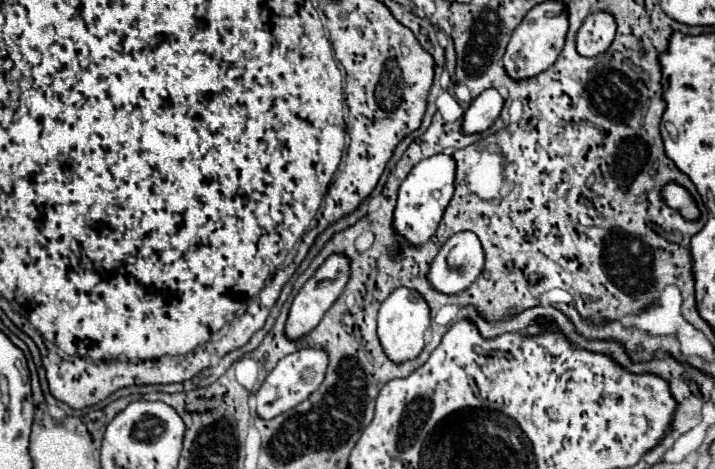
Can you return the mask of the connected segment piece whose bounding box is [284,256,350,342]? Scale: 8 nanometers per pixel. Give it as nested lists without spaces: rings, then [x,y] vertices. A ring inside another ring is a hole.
[[[330,256],[314,272],[314,276],[304,284],[304,288],[298,292],[298,296],[294,298],[294,302],[290,306],[288,320],[286,320],[286,326],[284,326],[284,334],[286,334],[288,340],[296,342],[296,340],[300,340],[302,336],[306,336],[308,332],[312,332],[318,326],[318,322],[322,320],[322,314],[326,314],[326,310],[336,302],[336,298],[344,290],[346,282],[348,282],[348,270],[350,270],[348,258],[344,258],[344,256]]]

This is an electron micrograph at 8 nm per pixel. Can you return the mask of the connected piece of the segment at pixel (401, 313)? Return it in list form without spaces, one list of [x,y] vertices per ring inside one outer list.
[[[408,288],[394,290],[384,300],[384,304],[380,306],[380,312],[378,312],[378,338],[380,338],[384,354],[394,364],[414,360],[424,348],[424,332],[428,326],[430,326],[430,310],[428,310],[424,298],[418,292],[408,290]]]

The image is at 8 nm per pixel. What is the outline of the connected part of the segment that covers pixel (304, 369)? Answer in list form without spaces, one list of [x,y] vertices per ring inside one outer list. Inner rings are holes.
[[[304,348],[304,350],[298,350],[298,352],[282,358],[276,364],[276,368],[268,374],[268,378],[264,380],[260,390],[256,392],[256,414],[264,420],[272,420],[272,418],[280,416],[282,412],[304,402],[306,396],[310,396],[322,384],[326,364],[328,364],[328,356],[320,348]]]

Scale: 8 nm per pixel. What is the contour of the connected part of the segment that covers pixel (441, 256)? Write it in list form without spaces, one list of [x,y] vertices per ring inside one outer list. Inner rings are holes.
[[[472,232],[454,234],[430,264],[428,282],[440,294],[464,292],[482,272],[484,252]]]

